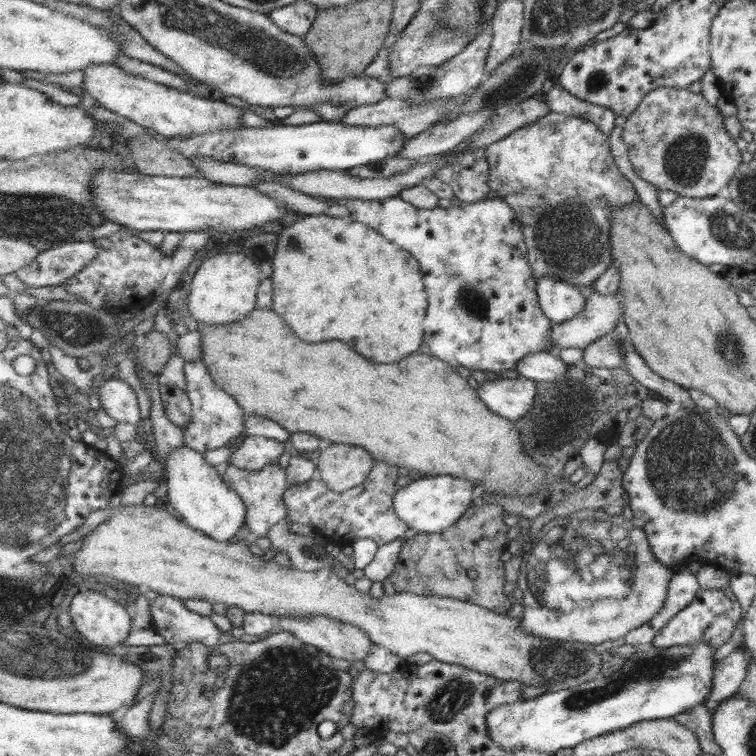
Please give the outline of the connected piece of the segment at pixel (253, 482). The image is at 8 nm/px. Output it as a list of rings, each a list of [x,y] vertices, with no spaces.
[[[278,465],[267,466],[258,471],[250,471],[237,466],[222,467],[224,480],[233,490],[236,490],[248,506],[246,526],[248,530],[258,537],[268,536],[269,529],[278,522],[288,520],[288,506],[284,501],[284,494],[288,490],[288,473]]]

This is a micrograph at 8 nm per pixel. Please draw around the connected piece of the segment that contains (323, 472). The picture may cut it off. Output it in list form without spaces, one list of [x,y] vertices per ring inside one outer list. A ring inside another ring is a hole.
[[[327,443],[318,458],[318,477],[342,493],[363,484],[376,462],[364,447]]]

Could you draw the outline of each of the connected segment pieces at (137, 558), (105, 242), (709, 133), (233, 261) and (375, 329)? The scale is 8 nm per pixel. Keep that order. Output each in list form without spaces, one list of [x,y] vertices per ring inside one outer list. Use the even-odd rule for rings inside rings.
[[[148,505],[148,506],[136,506],[136,507],[116,507],[112,512],[112,517],[105,519],[99,526],[96,526],[96,529],[91,530],[88,535],[85,535],[82,540],[84,543],[82,547],[74,554],[70,556],[71,562],[74,565],[74,570],[78,572],[86,581],[92,580],[94,576],[107,576],[107,578],[113,578],[117,582],[124,582],[131,586],[148,586],[151,591],[158,593],[158,595],[172,595],[177,599],[202,599],[207,600],[211,603],[221,603],[227,606],[234,606],[242,608],[247,612],[260,612],[263,614],[271,615],[273,618],[277,617],[312,617],[313,615],[327,615],[331,618],[337,619],[341,622],[346,622],[347,624],[354,624],[355,626],[363,629],[371,638],[372,641],[376,644],[380,644],[385,649],[388,649],[389,652],[399,656],[402,661],[413,654],[419,654],[419,652],[430,653],[433,658],[440,660],[441,662],[453,663],[454,665],[461,665],[468,667],[469,670],[479,670],[485,674],[491,674],[495,678],[500,680],[515,680],[519,682],[524,682],[525,685],[539,686],[546,690],[545,692],[555,692],[556,690],[565,690],[573,688],[574,686],[580,685],[582,682],[591,680],[593,677],[596,677],[600,672],[600,665],[603,664],[600,659],[600,655],[597,655],[591,647],[577,646],[571,643],[569,640],[563,642],[553,639],[546,639],[541,637],[533,636],[531,633],[528,633],[523,627],[521,619],[513,618],[507,616],[505,613],[498,613],[497,611],[485,608],[477,603],[471,603],[468,601],[463,601],[457,598],[452,597],[441,597],[441,596],[425,596],[416,593],[399,593],[393,596],[383,596],[381,600],[373,599],[368,594],[361,594],[357,588],[354,588],[353,585],[347,584],[344,582],[335,572],[331,569],[321,569],[316,571],[305,571],[299,570],[292,565],[289,565],[289,568],[286,566],[281,566],[271,560],[269,555],[264,555],[262,557],[257,557],[249,548],[247,544],[237,543],[236,541],[221,542],[215,538],[211,538],[208,533],[205,533],[201,530],[195,530],[192,526],[189,526],[188,523],[183,522],[182,520],[177,520],[170,511],[163,510],[160,506]]]
[[[122,228],[107,237],[93,239],[102,251],[93,262],[81,272],[66,280],[61,286],[69,294],[74,294],[81,301],[109,314],[120,316],[123,312],[143,310],[149,302],[157,298],[167,298],[181,282],[190,267],[189,256],[195,256],[189,250],[201,250],[209,242],[211,231],[185,231],[177,250],[173,254],[164,254],[162,248],[150,245],[139,238],[134,230]]]
[[[656,88],[640,99],[622,126],[621,140],[628,152],[628,161],[637,176],[657,190],[669,190],[678,196],[691,198],[712,197],[728,182],[739,163],[740,150],[732,136],[725,130],[724,117],[717,107],[709,105],[701,93],[691,93],[685,88]]]
[[[233,252],[209,258],[201,264],[197,274],[194,274],[192,291],[189,295],[189,312],[198,323],[205,326],[225,326],[241,322],[256,310],[259,284],[261,284],[261,272],[257,264],[245,254]]]
[[[308,215],[300,219],[291,220],[284,225],[283,230],[279,233],[277,243],[277,254],[275,255],[275,268],[273,274],[273,294],[275,296],[275,306],[273,310],[277,310],[287,322],[289,326],[293,326],[295,334],[299,338],[305,338],[305,342],[323,342],[323,340],[343,340],[349,342],[349,346],[353,346],[353,350],[365,354],[367,358],[373,358],[373,362],[399,362],[407,356],[411,356],[413,352],[417,352],[423,344],[423,320],[425,320],[425,312],[428,312],[429,293],[425,292],[424,272],[421,272],[422,266],[408,250],[401,248],[397,243],[391,242],[385,238],[380,231],[367,226],[359,221],[348,221],[341,217],[333,215]]]

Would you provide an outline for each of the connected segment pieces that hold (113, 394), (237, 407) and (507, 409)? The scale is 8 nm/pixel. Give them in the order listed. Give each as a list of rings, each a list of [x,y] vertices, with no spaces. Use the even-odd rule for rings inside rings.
[[[113,378],[101,381],[98,390],[100,406],[116,422],[127,422],[136,426],[140,424],[139,398],[127,382]]]
[[[201,359],[189,362],[185,367],[187,394],[192,408],[192,417],[185,426],[185,445],[197,452],[207,452],[227,445],[229,440],[244,431],[245,409],[224,388],[217,387],[217,382],[209,373],[208,366]]]
[[[520,375],[509,379],[490,376],[478,390],[481,401],[493,412],[512,421],[525,416],[539,398],[537,381]]]

